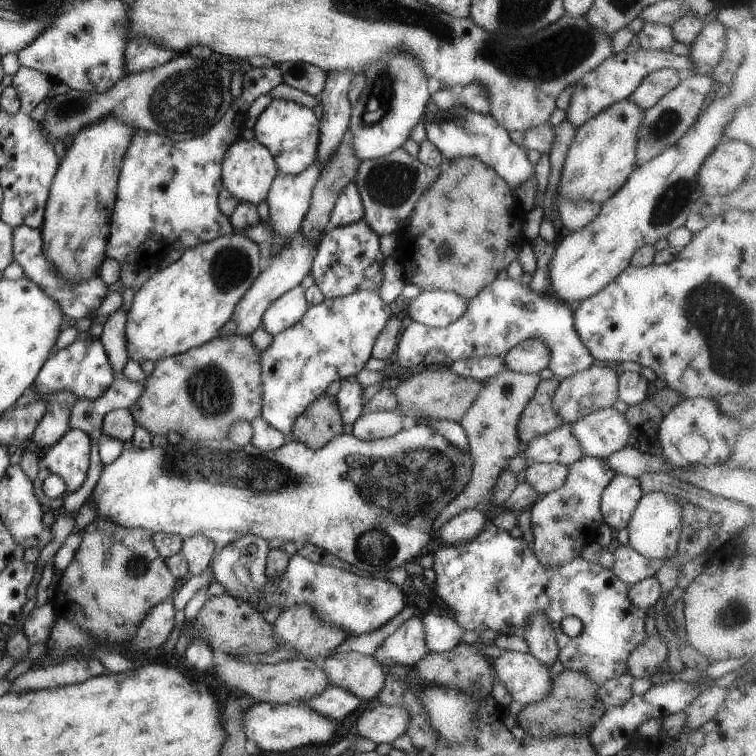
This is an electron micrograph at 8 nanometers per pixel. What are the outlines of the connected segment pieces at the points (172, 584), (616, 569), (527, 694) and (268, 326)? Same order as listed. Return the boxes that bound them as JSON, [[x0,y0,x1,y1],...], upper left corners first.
[[52,517,181,645],[612,545,664,585],[488,649,554,705],[261,285,310,336]]

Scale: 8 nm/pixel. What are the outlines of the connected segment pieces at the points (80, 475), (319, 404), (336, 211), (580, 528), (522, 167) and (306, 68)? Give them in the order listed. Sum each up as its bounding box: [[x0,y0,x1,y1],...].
[[33,428,92,511],[291,391,344,449],[329,181,363,227],[530,457,617,566],[422,104,535,190],[278,61,327,98]]

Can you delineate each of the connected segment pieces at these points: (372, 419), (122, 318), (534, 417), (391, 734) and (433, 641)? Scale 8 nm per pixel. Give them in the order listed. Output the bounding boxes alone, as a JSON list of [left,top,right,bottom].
[[352,409,408,442],[99,306,129,378],[518,377,564,446],[354,705,410,744],[424,614,466,652]]

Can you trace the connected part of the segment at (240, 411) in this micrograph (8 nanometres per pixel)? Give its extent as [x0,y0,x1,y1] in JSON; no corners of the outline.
[130,334,263,440]

